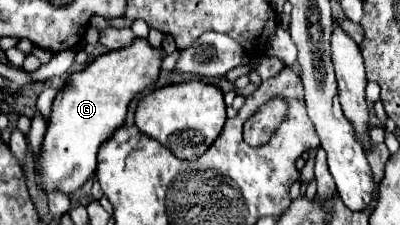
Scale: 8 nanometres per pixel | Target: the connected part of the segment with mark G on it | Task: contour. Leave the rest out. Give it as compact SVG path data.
M137 38L129 48L107 52L95 58L85 70L69 76L53 102L39 156L33 160L47 194L73 194L95 174L99 146L123 126L129 102L157 82L159 68L161 50L155 50L147 40Z

